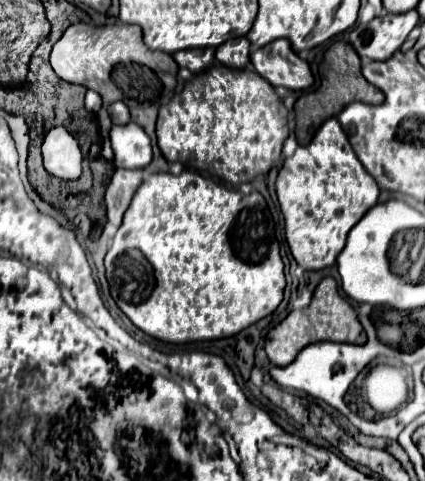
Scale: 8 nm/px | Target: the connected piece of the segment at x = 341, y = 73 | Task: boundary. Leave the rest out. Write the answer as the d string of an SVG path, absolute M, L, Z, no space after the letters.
M337 41L329 47L329 51L325 53L325 59L323 59L323 67L321 67L321 87L317 91L309 91L305 93L303 97L297 99L295 103L295 135L297 135L297 141L299 145L309 145L311 143L311 137L313 137L313 131L319 129L327 119L331 117L337 117L345 105L353 103L353 101L363 101L363 103L369 103L369 105L379 105L383 103L383 93L373 87L361 73L361 59L359 55L355 53L355 49L349 45L349 43L343 43L343 41Z

